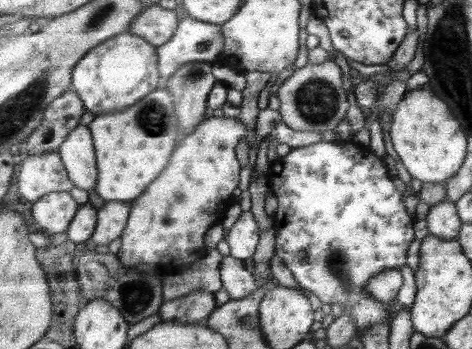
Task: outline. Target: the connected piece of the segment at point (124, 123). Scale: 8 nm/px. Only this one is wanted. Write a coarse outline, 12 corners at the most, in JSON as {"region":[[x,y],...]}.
{"region":[[173,92],[90,124],[96,192],[139,199],[184,140]]}

